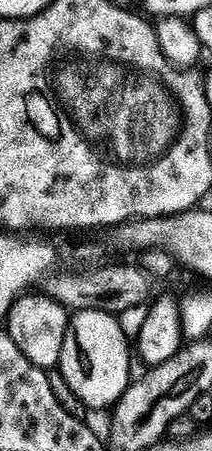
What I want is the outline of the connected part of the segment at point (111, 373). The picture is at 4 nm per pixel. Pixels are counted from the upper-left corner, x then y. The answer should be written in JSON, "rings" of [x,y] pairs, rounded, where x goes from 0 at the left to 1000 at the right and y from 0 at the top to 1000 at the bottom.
{"rings":[[[401,685],[363,692],[321,716],[274,816],[311,849],[349,858],[349,876],[434,911],[519,905],[566,878],[608,869],[623,792],[604,785],[604,747],[547,712],[561,710],[524,694]]]}

